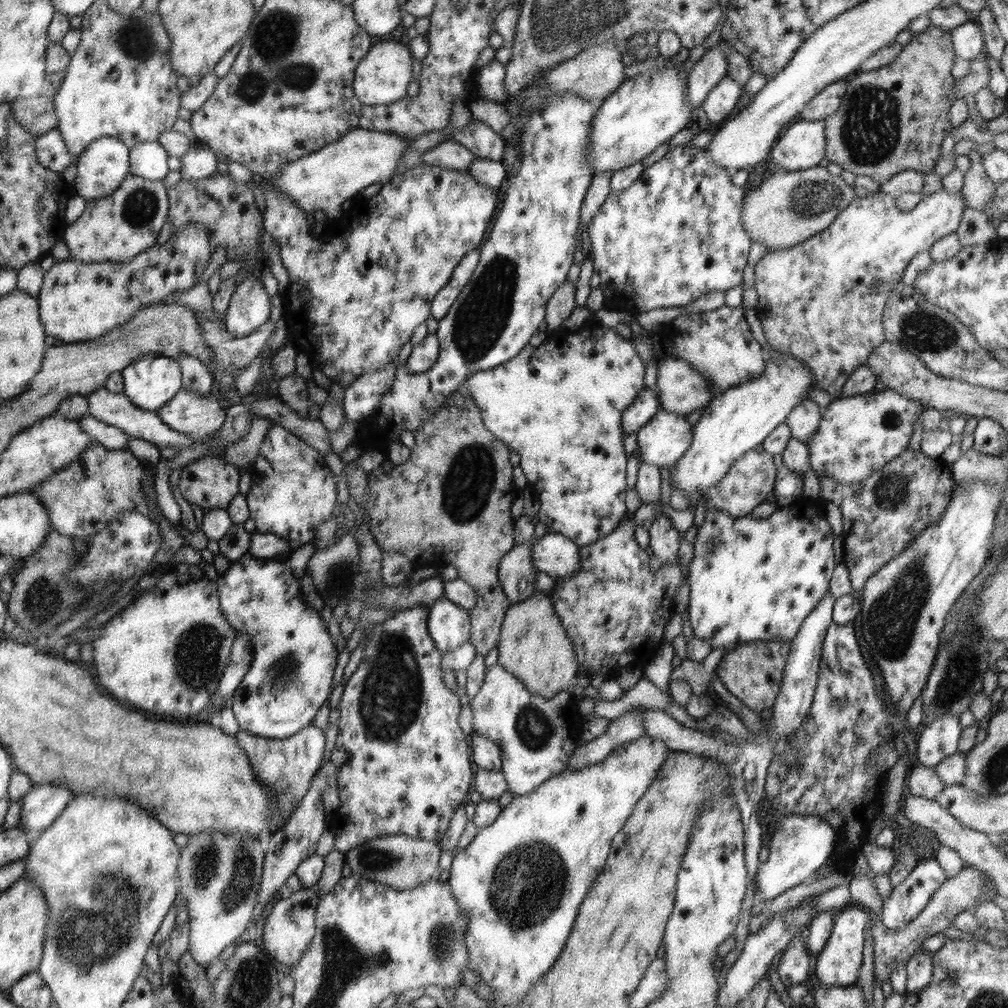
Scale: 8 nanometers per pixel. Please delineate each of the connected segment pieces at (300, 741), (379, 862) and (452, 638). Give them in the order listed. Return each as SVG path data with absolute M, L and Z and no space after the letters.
M313 724L294 736L284 739L264 738L240 729L235 734L238 745L247 753L255 777L273 794L279 808L279 818L288 820L310 788L310 782L324 756L324 732Z
M388 835L369 840L354 847L347 854L351 874L358 874L366 880L382 883L396 890L410 890L439 875L438 860L442 849L439 842L410 838L404 835Z
M442 597L426 609L428 632L444 655L469 640L470 615L465 608Z

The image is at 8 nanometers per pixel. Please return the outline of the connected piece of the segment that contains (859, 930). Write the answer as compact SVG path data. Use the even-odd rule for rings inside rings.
M847 906L837 911L832 934L826 947L817 955L814 974L820 983L829 986L848 987L856 985L863 962L864 930L868 922L869 912L860 906Z

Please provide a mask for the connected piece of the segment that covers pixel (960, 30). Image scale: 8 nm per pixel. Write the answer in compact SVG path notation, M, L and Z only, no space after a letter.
M971 19L966 24L953 28L950 34L956 56L972 61L985 55L983 31L977 21Z

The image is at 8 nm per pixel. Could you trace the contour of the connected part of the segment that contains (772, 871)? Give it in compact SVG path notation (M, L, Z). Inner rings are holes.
M784 815L774 829L766 862L759 866L756 877L758 898L771 902L788 888L810 881L835 851L839 834L826 820L810 819L804 815Z

